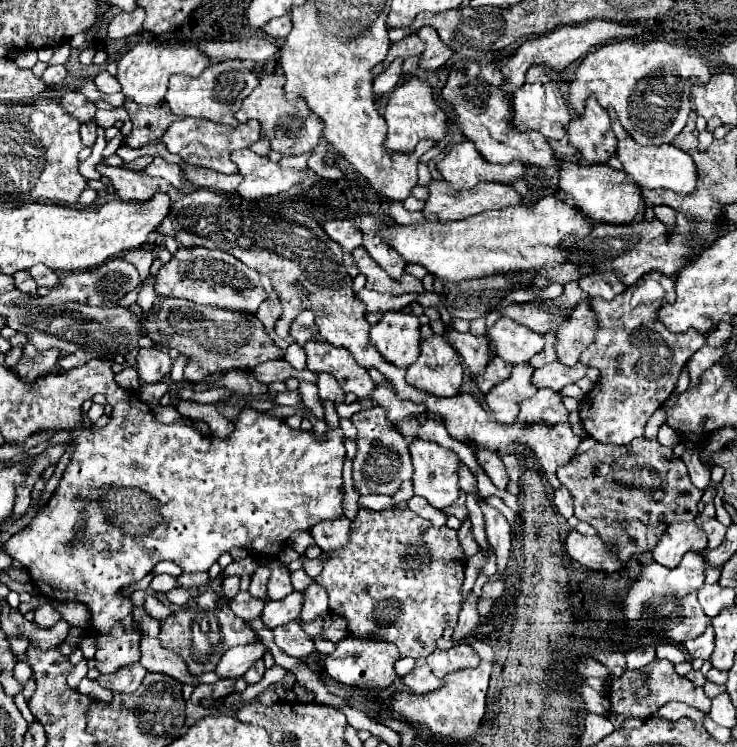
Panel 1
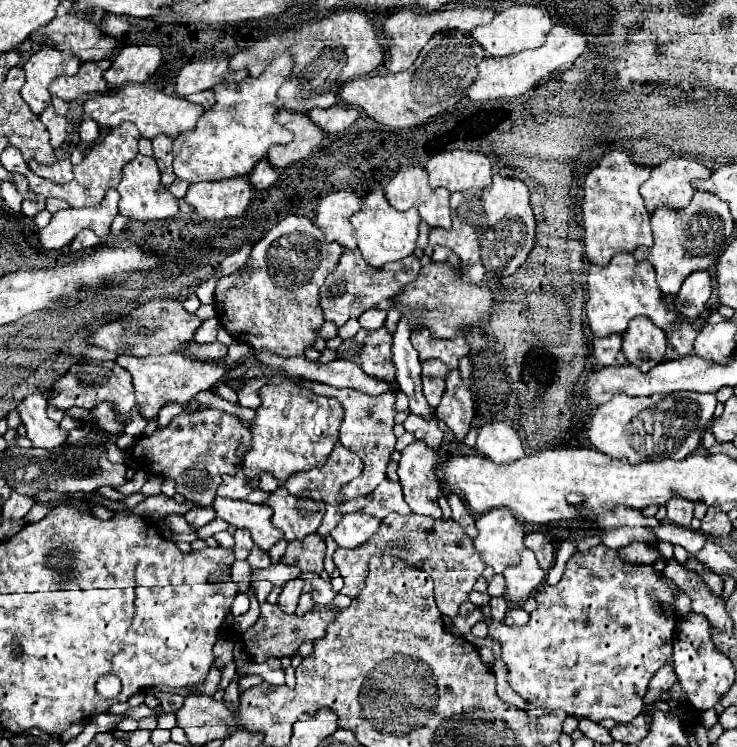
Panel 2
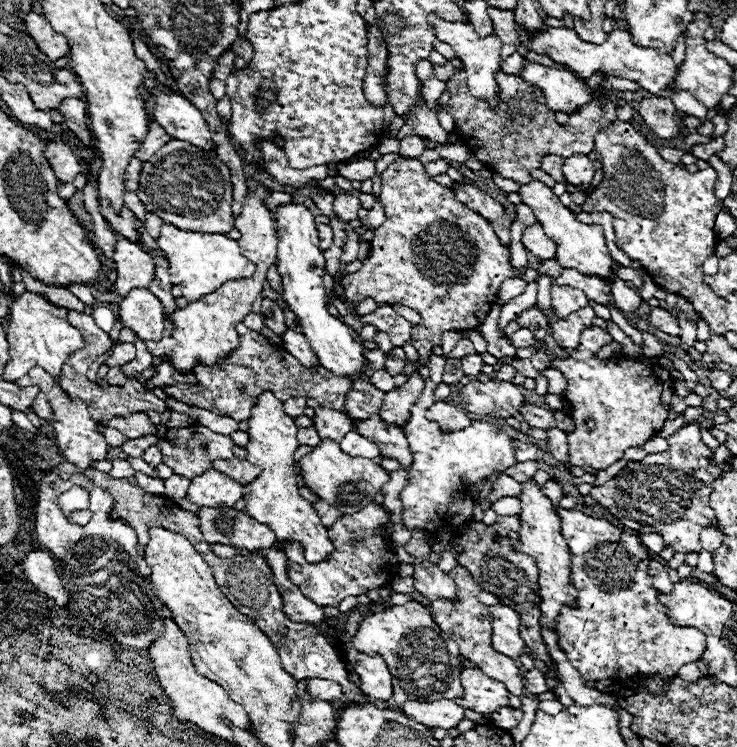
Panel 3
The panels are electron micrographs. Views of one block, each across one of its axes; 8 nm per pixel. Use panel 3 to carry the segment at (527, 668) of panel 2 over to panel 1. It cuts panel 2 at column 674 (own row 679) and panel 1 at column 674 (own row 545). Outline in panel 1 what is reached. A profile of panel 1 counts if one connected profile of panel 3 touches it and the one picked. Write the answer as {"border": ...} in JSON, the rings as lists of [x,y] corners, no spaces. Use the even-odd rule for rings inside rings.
{"border":[[[686,552],[678,568],[664,568],[658,562],[644,566],[642,574],[630,588],[624,606],[626,618],[638,626],[638,630],[650,630],[658,636],[670,638],[674,644],[682,644],[694,636],[700,636],[710,618],[702,612],[696,594],[704,584],[704,560],[698,552]]]}

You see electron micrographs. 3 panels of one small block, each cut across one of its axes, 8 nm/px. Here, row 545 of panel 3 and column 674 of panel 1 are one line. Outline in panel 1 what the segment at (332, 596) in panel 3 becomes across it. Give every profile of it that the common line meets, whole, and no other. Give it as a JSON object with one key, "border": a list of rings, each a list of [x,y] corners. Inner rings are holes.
{"border":[[[650,272],[614,300],[590,300],[598,314],[598,334],[594,338],[596,342],[580,356],[580,362],[596,366],[600,370],[600,380],[582,398],[580,420],[588,436],[596,442],[630,444],[634,438],[644,436],[650,416],[674,392],[680,370],[690,356],[704,346],[704,336],[700,332],[674,334],[656,320],[658,308],[675,299],[674,280],[660,272]]]}

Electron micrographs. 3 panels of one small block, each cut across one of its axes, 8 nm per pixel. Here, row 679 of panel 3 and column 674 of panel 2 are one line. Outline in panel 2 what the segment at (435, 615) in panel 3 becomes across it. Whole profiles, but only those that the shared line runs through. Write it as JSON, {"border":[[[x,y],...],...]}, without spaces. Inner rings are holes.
{"border":[[[672,496],[666,508],[670,522],[678,526],[690,526],[690,520],[694,518],[694,504],[690,500],[682,500],[682,496]]]}

